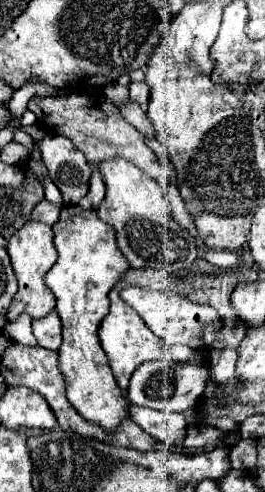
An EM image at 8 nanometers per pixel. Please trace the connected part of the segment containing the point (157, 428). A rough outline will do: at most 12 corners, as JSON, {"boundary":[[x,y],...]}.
{"boundary":[[131,404],[131,420],[165,446],[185,440],[185,414]]}

